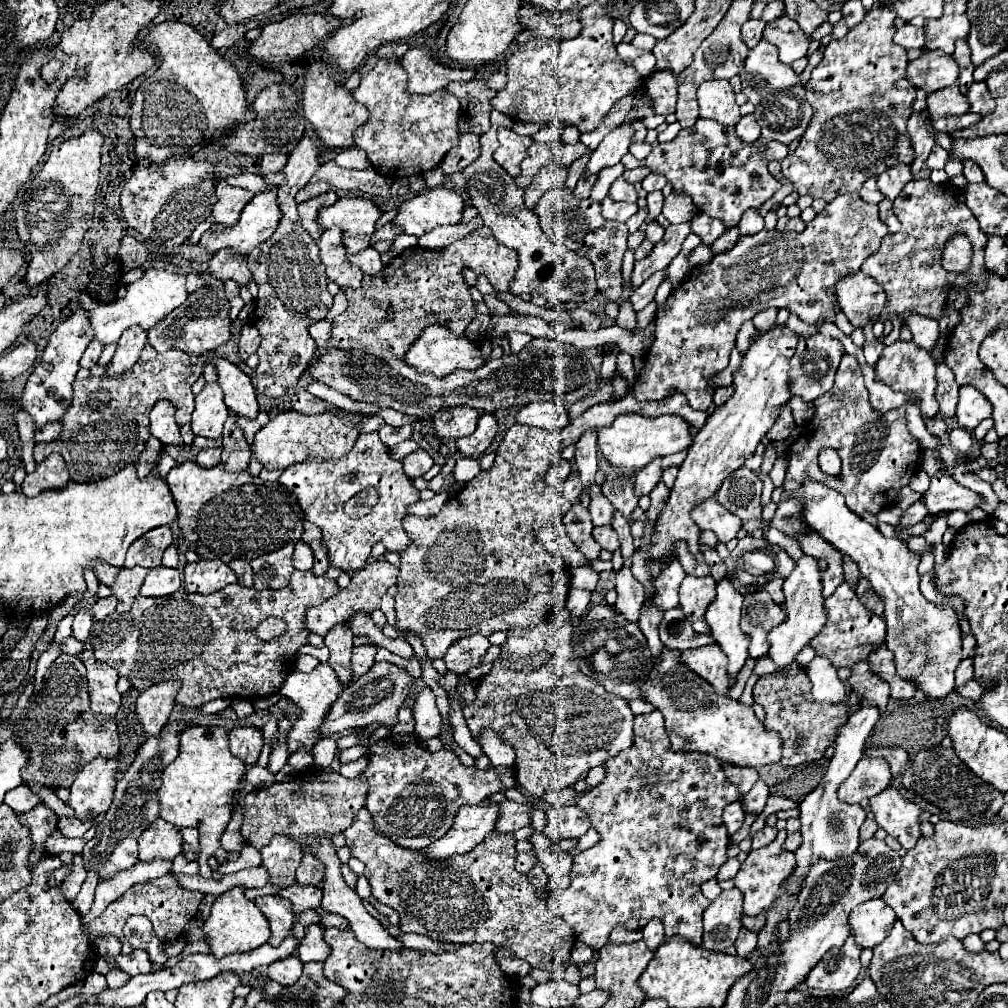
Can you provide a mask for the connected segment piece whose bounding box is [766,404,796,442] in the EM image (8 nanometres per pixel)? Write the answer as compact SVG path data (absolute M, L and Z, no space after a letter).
M786 404L786 406L782 406L780 410L778 410L778 416L776 416L776 420L774 420L774 426L770 428L770 432L766 432L766 438L768 440L786 440L788 436L790 436L790 432L792 432L792 428L794 428L796 424L794 424L794 418L792 418L792 412L790 412L790 406Z

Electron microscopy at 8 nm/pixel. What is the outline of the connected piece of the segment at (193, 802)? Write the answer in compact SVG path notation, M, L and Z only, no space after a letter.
M188 726L178 738L180 754L162 772L162 786L158 790L160 816L174 826L196 826L200 832L200 876L212 878L208 858L220 848L220 836L232 816L228 802L246 772L246 764L230 754L228 732L222 726Z

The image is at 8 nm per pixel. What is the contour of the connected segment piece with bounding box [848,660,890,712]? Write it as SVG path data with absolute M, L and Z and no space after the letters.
M864 660L854 664L850 670L852 674L848 678L848 686L858 696L860 704L876 704L880 712L884 712L888 696L890 696L888 684L876 672L872 672L870 664Z

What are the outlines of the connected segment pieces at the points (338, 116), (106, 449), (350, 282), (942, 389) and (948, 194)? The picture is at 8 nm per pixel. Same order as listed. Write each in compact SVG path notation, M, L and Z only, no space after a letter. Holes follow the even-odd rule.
M314 62L304 78L302 90L302 110L304 118L310 122L316 138L326 148L352 148L354 146L354 130L368 120L366 108L354 102L352 94L332 76L332 68L326 62Z
M146 344L138 362L130 372L126 372L126 376L114 380L108 380L106 376L88 376L84 380L76 380L72 406L62 418L62 436L50 444L44 444L42 454L62 454L70 472L70 480L74 482L110 478L128 464L136 464L144 444L150 438L148 414L156 402L172 402L176 408L178 426L190 422L194 410L194 394L190 386L202 374L212 356L214 352L196 356L182 350L166 350L164 354L158 354L150 344Z
M338 228L324 230L316 244L320 248L320 260L326 266L328 280L336 282L342 290L358 288L362 284L362 272L358 272L358 268L346 260L346 250L342 248L342 232L338 232Z
M938 362L938 366L936 366L936 380L938 380L936 400L940 404L940 414L942 416L954 416L960 386L956 384L954 374L950 372L950 368L944 362Z
M912 180L902 188L900 196L894 200L894 212L902 224L900 232L884 236L878 252L868 256L862 264L862 272L872 276L888 296L886 306L880 312L880 320L886 322L894 314L904 316L908 310L938 320L946 304L942 294L946 284L968 286L972 280L980 286L986 284L984 250L988 235L980 230L964 200L964 190L952 186L950 182L934 184L930 180ZM958 232L966 234L973 246L971 266L966 274L950 274L940 262L948 240Z

